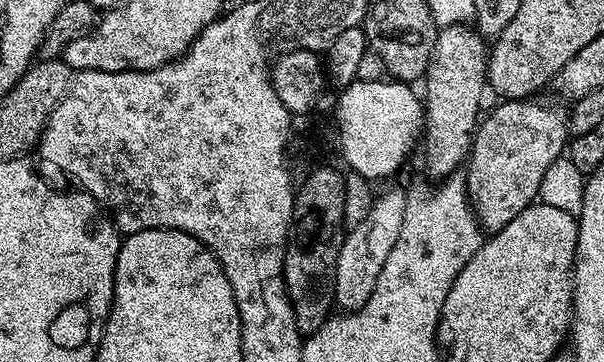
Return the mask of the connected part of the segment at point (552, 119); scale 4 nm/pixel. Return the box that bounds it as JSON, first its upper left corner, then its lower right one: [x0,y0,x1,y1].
[466,99,570,234]

